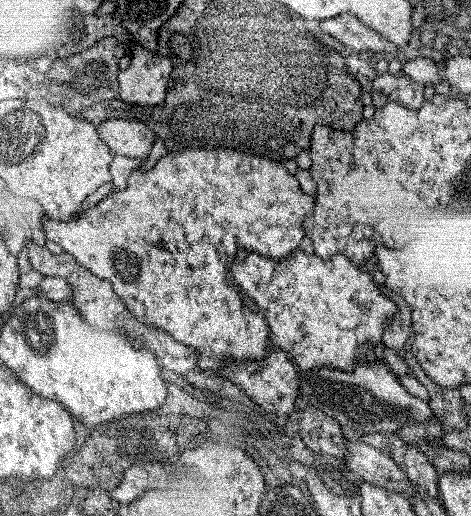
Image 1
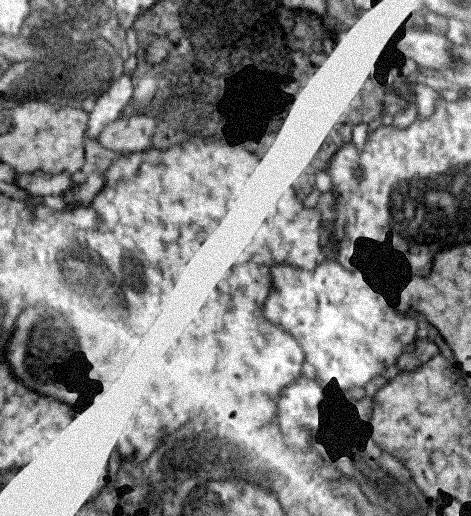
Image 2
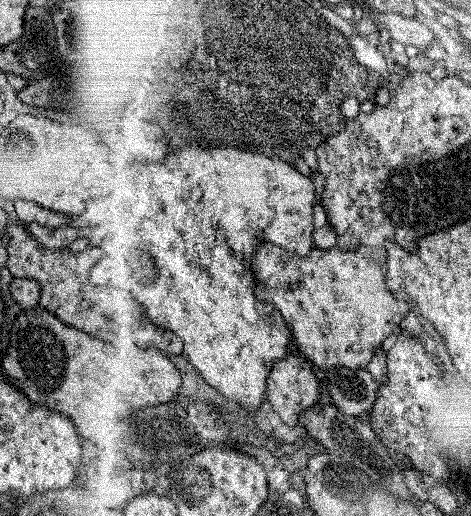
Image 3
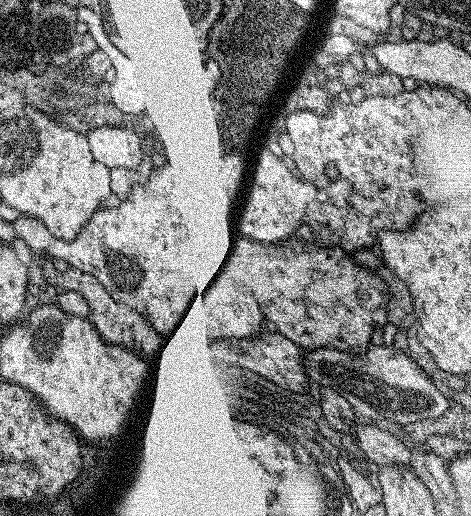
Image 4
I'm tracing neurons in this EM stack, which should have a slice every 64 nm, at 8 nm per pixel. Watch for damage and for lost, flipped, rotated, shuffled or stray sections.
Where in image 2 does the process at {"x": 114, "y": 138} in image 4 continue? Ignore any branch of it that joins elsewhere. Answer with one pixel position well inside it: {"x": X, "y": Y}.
{"x": 129, "y": 134}

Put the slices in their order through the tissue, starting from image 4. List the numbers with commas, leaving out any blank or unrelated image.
4, 1, 3, 2

